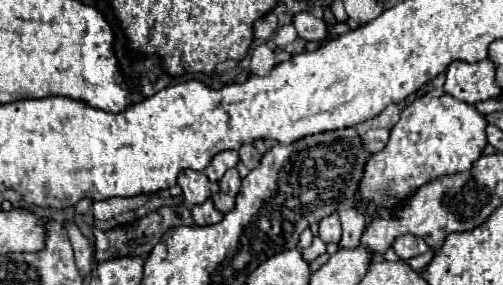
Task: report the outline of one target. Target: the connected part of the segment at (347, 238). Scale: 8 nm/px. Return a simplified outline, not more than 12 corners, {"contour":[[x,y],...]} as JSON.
{"contour":[[354,208],[342,210],[340,248],[358,248],[364,216]]}

